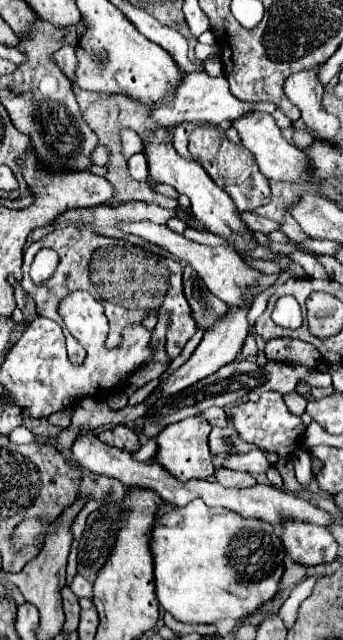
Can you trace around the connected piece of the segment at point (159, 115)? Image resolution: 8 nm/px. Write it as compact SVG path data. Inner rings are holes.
M206 71L200 73L190 73L182 79L182 83L178 85L172 101L156 107L152 111L152 119L160 125L178 125L184 121L202 121L202 123L212 123L212 125L220 125L222 121L234 121L240 119L242 115L248 115L252 111L262 111L262 113L270 113L274 117L274 121L278 123L280 129L288 129L292 127L292 121L278 111L278 107L274 107L274 103L244 103L240 99L236 99L230 91L228 91L228 81L224 75L218 77L210 77Z

